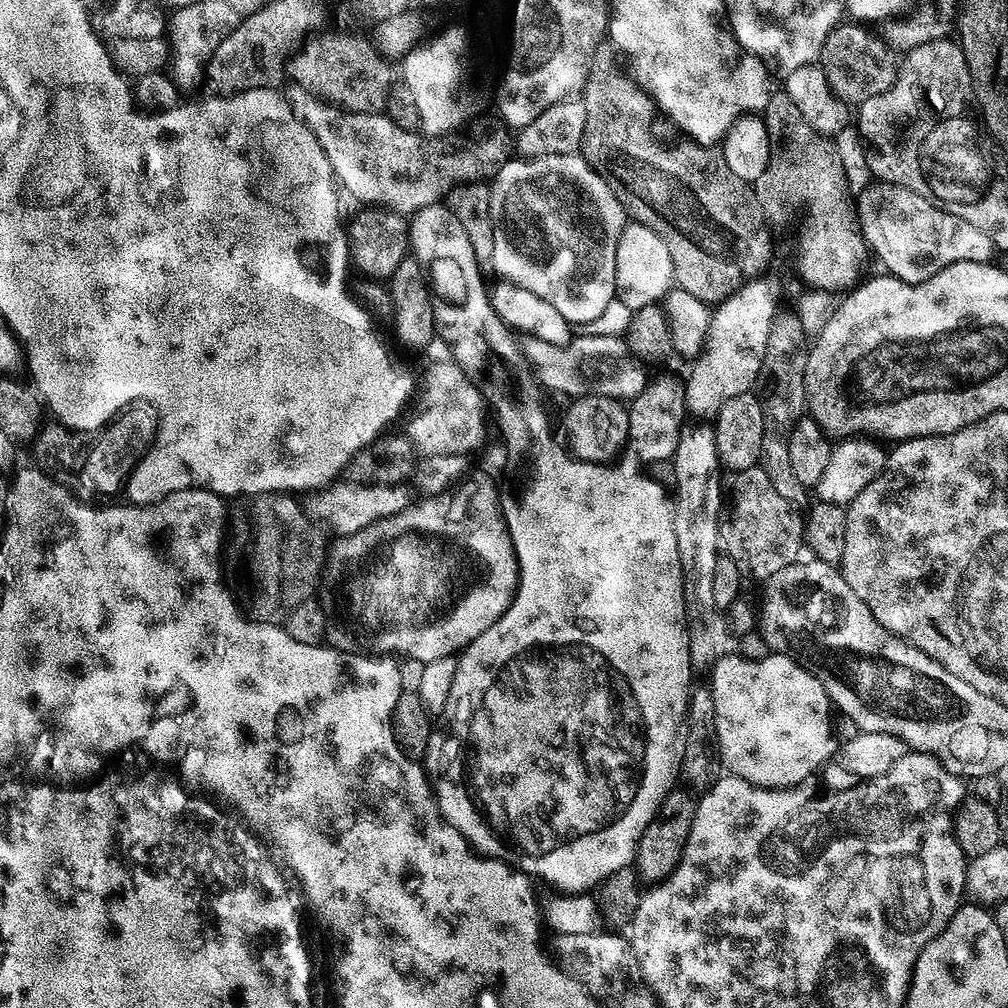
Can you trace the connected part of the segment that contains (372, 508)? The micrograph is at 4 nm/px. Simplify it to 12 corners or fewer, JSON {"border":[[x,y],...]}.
{"border":[[407,483],[340,484],[309,495],[306,511],[353,536],[414,504]]}

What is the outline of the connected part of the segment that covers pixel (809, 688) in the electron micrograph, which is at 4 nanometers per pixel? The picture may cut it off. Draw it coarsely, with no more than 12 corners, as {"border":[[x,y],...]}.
{"border":[[788,656],[710,675],[718,756],[760,788],[835,757],[832,701]]}

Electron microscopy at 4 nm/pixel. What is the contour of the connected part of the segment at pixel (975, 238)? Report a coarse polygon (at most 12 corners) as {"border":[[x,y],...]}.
{"border":[[897,184],[855,197],[883,271],[917,284],[990,238]]}

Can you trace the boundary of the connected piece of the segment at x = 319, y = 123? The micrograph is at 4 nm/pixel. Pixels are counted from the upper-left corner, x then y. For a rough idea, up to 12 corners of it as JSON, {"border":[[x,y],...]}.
{"border":[[289,83],[337,185],[413,214],[436,188],[488,178],[500,132],[433,138]]}

